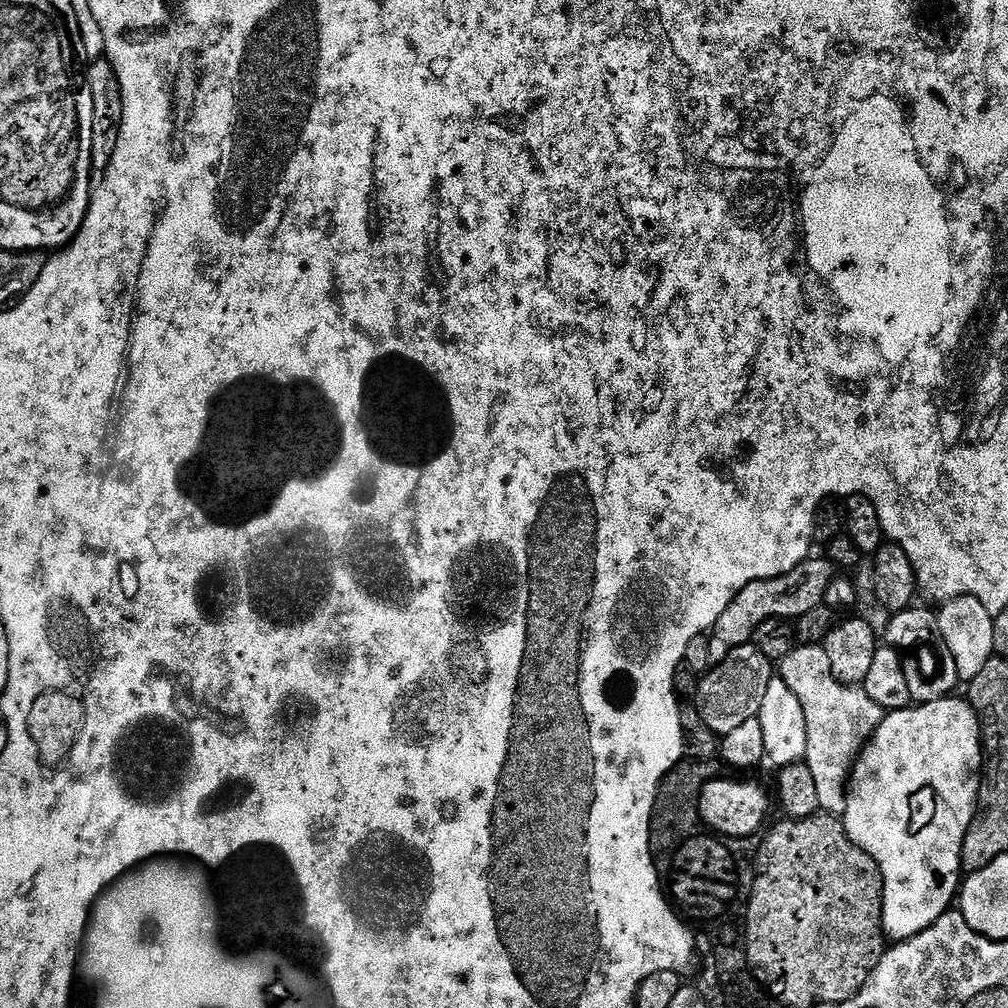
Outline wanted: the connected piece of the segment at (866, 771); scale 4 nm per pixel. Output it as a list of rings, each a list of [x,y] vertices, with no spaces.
[[[956,698],[945,699],[932,710],[937,712],[922,717],[917,724],[904,724],[889,736],[877,735],[865,747],[850,777],[842,827],[882,874],[884,934],[889,941],[912,940],[934,927],[948,907],[957,903],[962,888],[964,843],[978,816],[976,803],[982,800],[986,753],[977,709],[964,700],[952,699]]]

